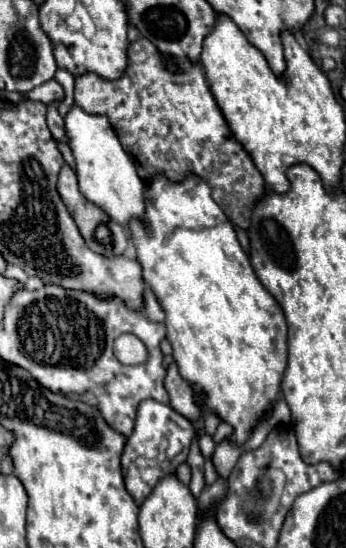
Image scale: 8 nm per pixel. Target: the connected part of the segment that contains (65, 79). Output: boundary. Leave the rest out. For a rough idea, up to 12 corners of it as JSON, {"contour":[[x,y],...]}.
{"contour":[[57,69],[55,77],[65,91],[59,113],[67,113],[73,101],[73,75],[67,69]]}

